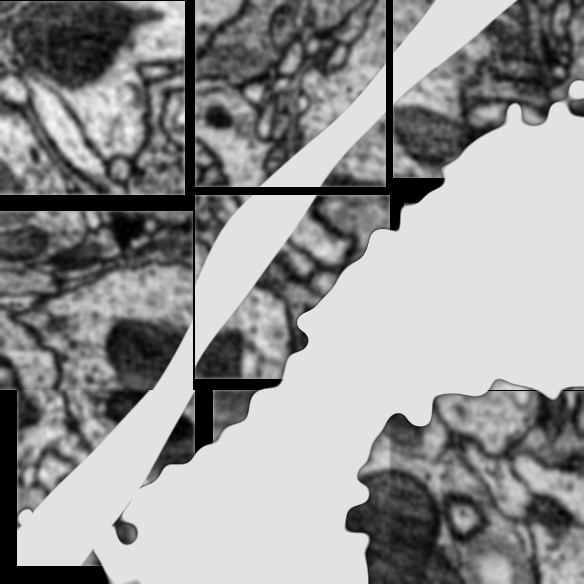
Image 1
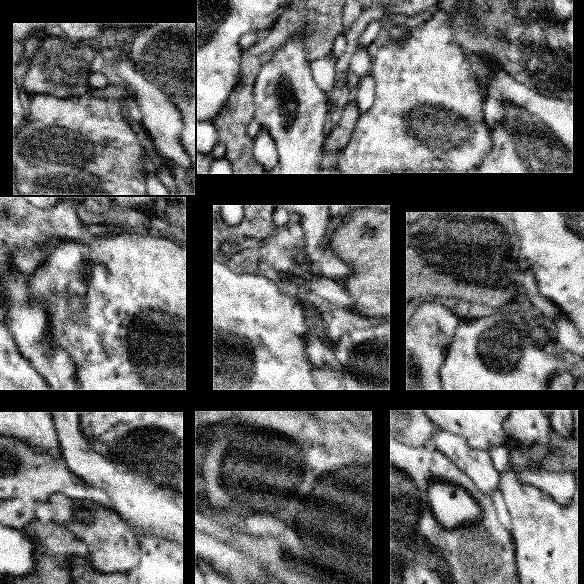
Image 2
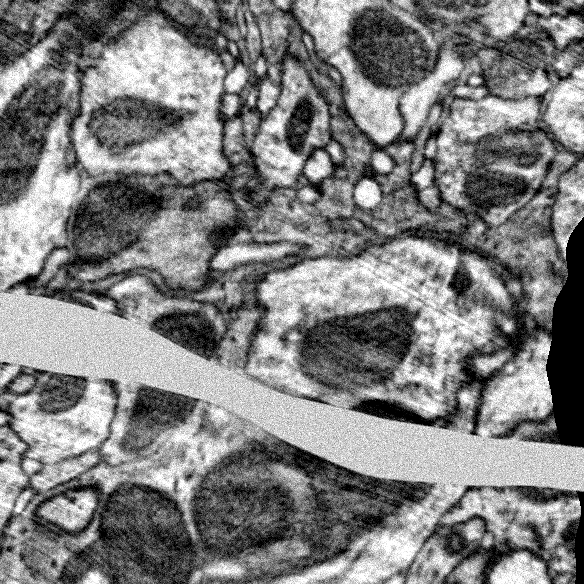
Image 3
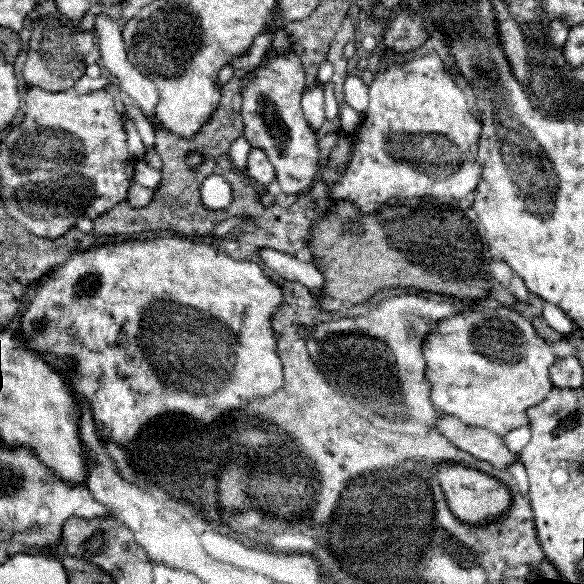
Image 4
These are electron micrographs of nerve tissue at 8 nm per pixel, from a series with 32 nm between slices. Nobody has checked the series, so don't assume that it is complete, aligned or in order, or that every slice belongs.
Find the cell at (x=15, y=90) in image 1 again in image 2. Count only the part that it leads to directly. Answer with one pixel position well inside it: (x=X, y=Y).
(x=117, y=93)

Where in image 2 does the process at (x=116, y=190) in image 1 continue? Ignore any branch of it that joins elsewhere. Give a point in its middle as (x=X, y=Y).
(x=162, y=123)

